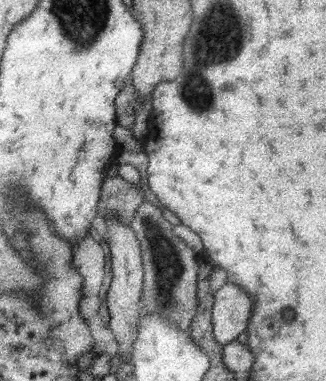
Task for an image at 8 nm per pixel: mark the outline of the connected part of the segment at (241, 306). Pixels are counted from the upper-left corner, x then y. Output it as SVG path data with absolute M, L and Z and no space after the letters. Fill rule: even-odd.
M225 283L214 293L212 328L215 340L223 346L235 341L249 326L253 298L240 286Z

